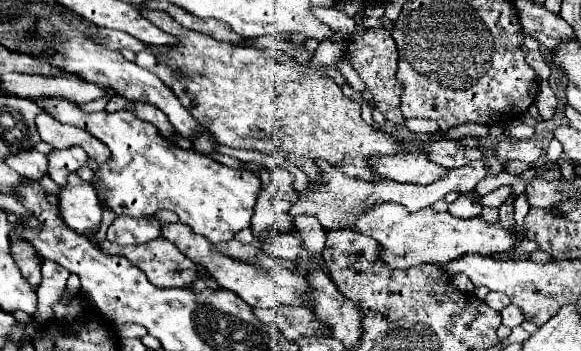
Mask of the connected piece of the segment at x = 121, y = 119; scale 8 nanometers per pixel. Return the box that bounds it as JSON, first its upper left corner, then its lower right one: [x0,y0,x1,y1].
[32,98,262,244]

